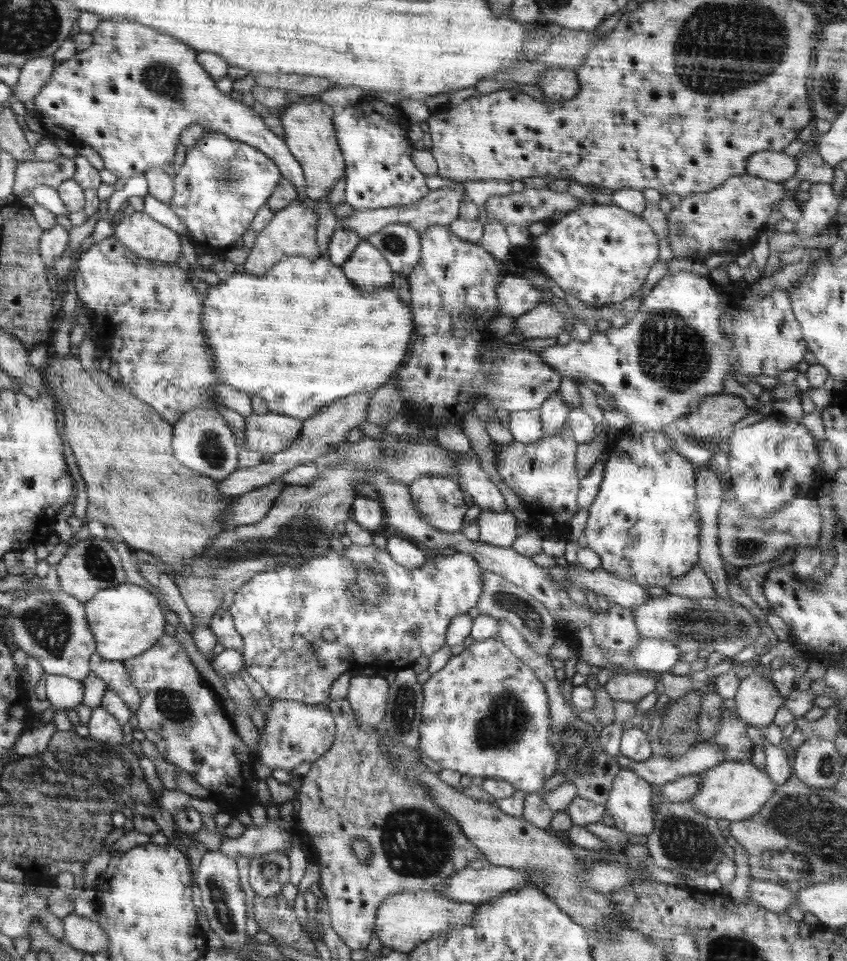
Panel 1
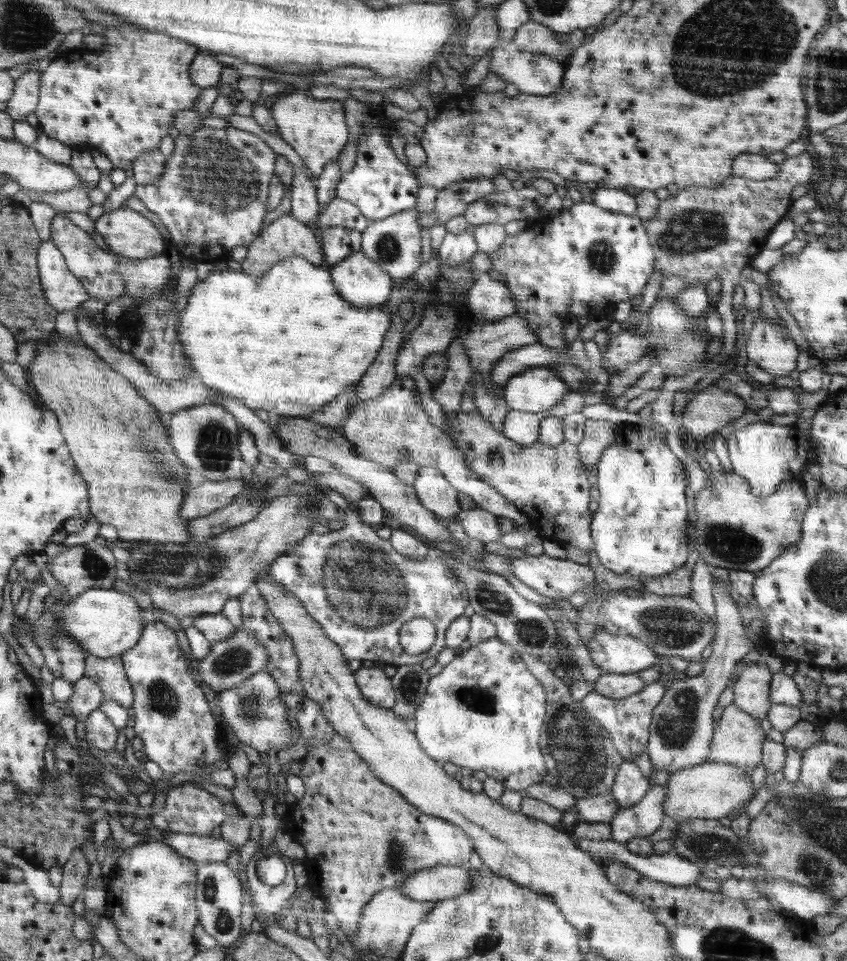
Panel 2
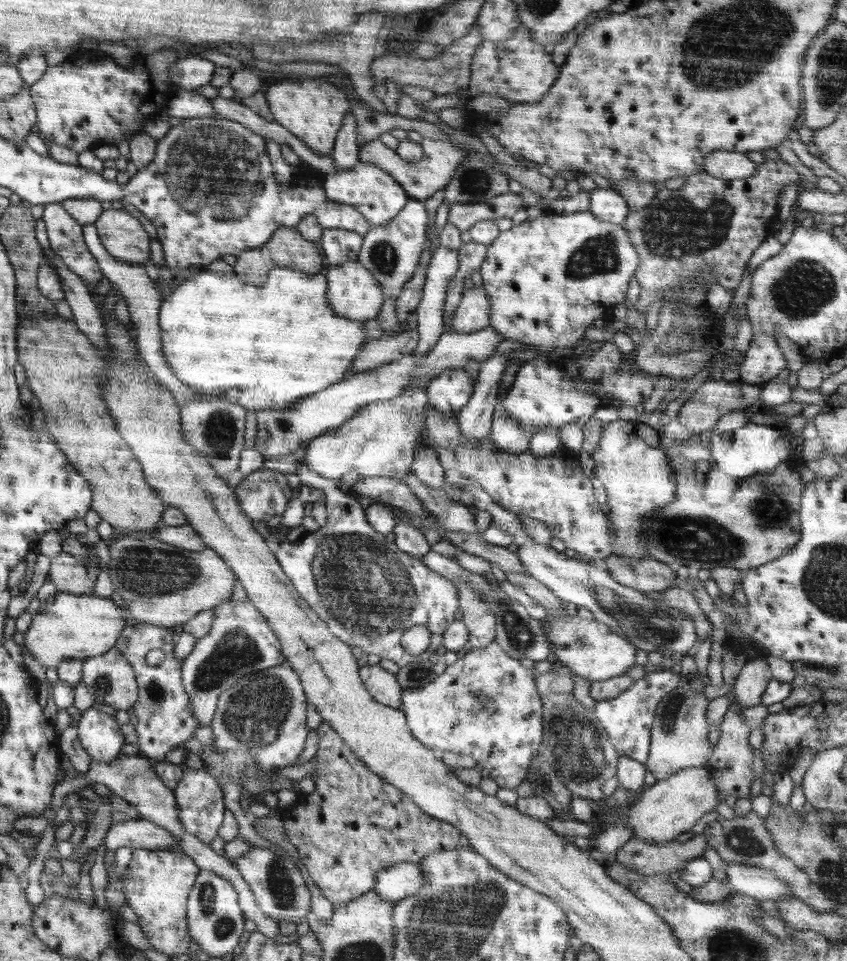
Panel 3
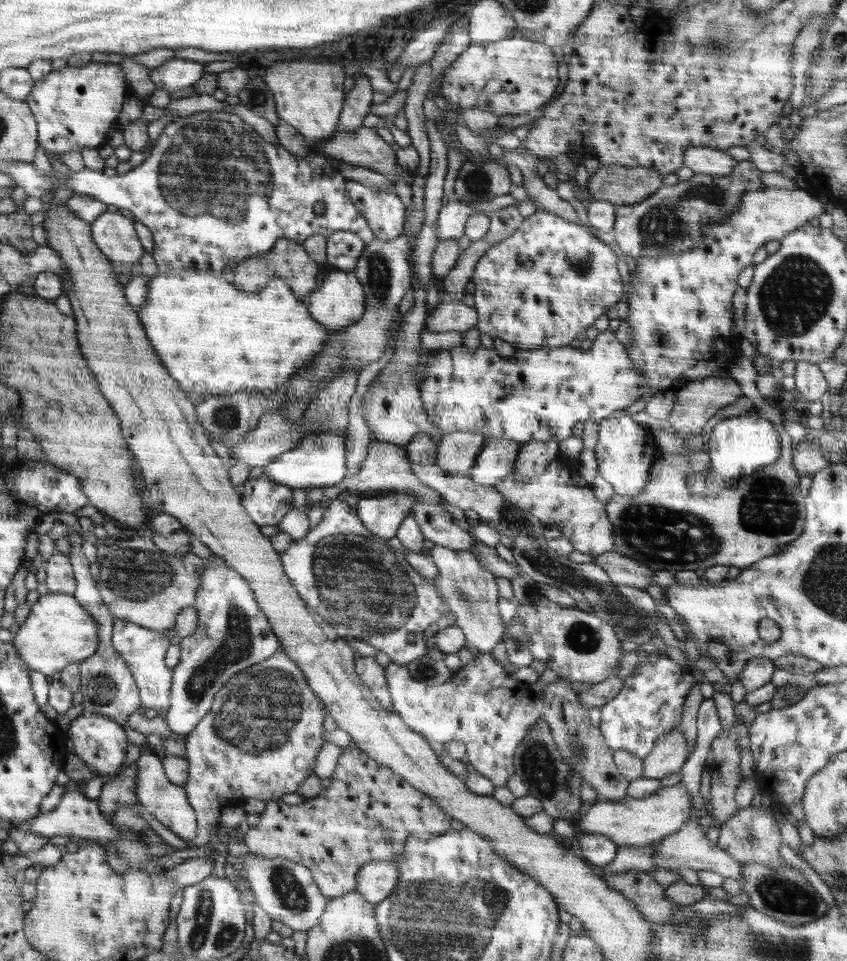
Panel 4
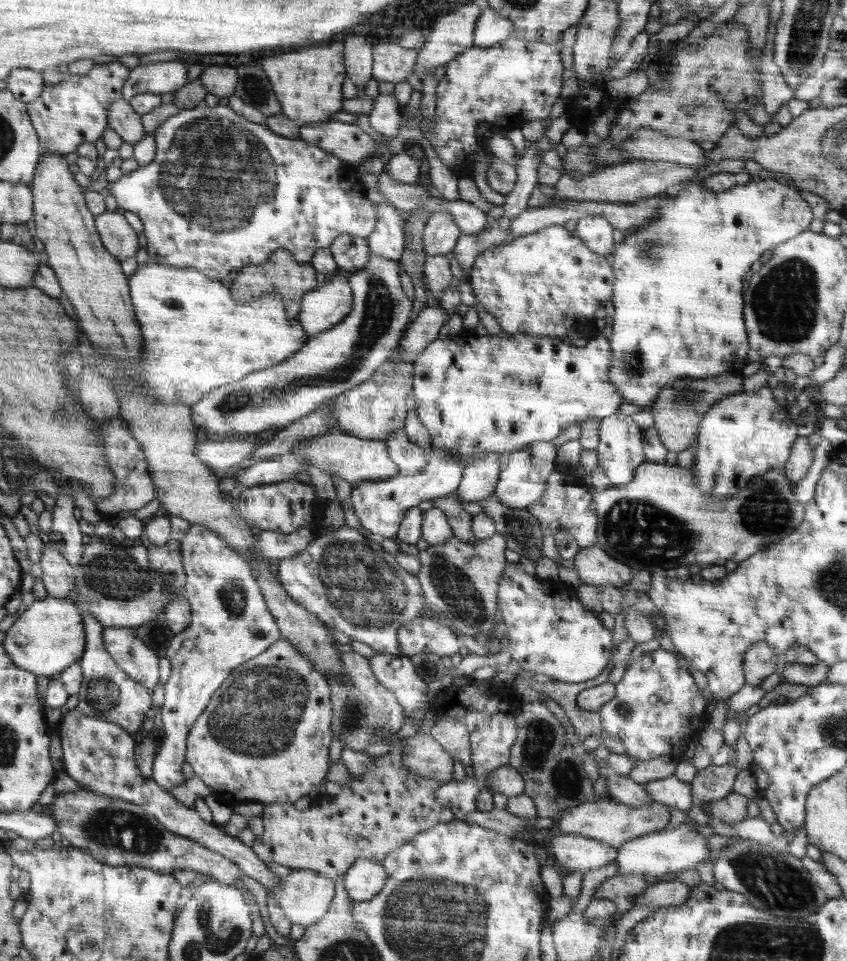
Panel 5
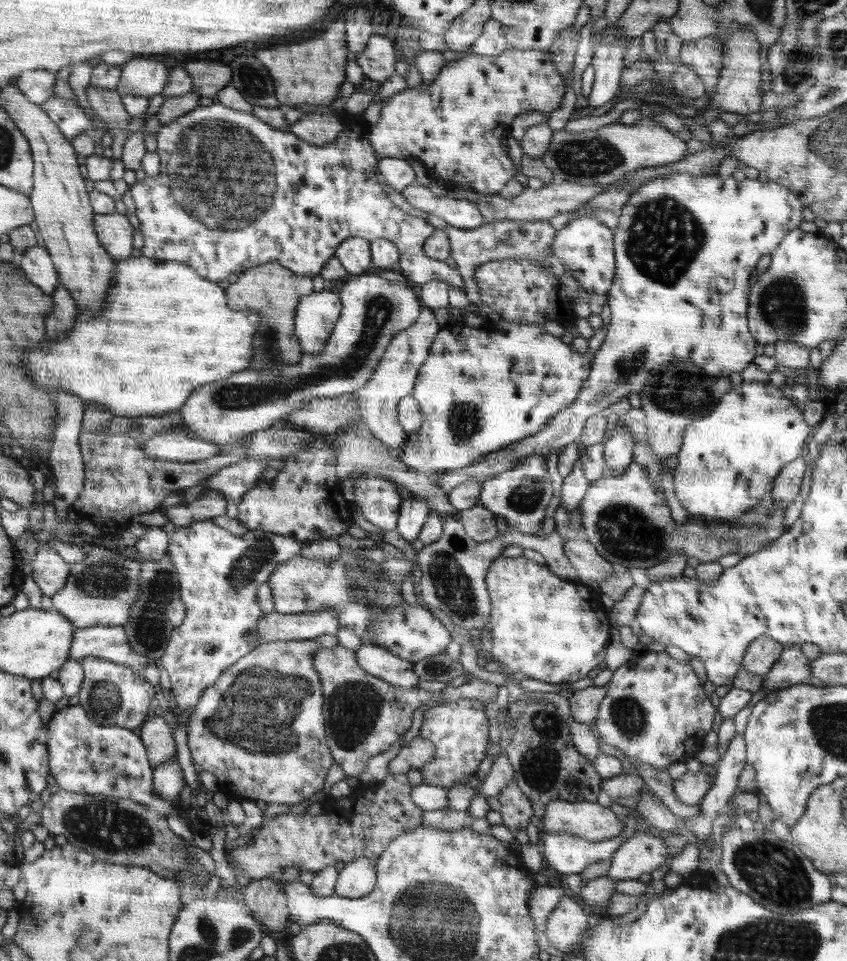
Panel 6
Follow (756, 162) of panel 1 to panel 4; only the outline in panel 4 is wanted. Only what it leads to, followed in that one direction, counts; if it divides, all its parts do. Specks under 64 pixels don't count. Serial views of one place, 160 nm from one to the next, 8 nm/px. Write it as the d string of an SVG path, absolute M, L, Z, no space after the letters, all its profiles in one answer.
M697 146L686 147L681 160L683 166L690 168L692 172L710 175L730 174L738 163L724 150Z

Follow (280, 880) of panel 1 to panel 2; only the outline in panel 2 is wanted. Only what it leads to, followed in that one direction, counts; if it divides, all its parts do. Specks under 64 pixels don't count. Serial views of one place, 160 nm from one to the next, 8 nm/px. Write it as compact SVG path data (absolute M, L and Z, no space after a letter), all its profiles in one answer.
M256 852L247 864L249 892L251 892L252 899L254 899L260 913L274 918L274 915L290 907L292 896L297 889L296 878L292 869L292 860L286 855L279 854L286 865L286 876L282 884L277 886L265 884L256 875L256 864L261 857L261 854Z

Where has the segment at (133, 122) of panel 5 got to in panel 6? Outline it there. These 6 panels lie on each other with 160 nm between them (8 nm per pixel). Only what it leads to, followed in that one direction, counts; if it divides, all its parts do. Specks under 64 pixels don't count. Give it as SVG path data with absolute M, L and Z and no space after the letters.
M88 86L86 98L93 112L97 114L104 123L114 125L115 128L126 128L131 115L122 104L122 96L115 90L102 90Z

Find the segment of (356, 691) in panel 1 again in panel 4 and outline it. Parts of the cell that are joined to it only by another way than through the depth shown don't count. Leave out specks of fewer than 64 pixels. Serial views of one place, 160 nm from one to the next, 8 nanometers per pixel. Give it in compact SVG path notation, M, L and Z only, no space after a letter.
M371 656L360 657L356 660L356 671L360 679L372 691L374 698L385 710L394 711L392 692L385 679L385 667Z

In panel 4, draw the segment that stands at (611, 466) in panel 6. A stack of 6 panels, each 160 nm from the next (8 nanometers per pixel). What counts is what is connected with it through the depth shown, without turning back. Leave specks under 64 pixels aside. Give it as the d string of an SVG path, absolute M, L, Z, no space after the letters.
M630 415L609 417L599 423L598 441L595 447L598 473L606 480L615 495L638 496L648 484L652 464L660 457L660 448L655 433L645 425L634 422Z

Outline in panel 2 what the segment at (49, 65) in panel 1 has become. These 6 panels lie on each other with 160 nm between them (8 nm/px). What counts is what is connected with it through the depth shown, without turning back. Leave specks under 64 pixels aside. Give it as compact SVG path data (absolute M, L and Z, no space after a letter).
M28 70L14 82L13 95L6 101L6 114L12 120L25 120L28 114L36 112L40 101L42 72Z

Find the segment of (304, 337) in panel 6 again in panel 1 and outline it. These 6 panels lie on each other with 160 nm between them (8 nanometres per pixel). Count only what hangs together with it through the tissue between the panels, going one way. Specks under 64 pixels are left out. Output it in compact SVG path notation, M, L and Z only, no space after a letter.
M362 239L356 251L341 267L362 292L376 292L392 284L395 278L389 261L373 243L365 239Z

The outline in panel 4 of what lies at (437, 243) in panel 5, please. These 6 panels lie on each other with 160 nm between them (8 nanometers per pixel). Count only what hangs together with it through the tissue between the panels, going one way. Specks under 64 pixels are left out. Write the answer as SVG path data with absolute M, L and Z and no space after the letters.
M451 198L449 203L440 209L436 220L436 236L440 240L459 239L464 233L466 222L477 210L462 200Z

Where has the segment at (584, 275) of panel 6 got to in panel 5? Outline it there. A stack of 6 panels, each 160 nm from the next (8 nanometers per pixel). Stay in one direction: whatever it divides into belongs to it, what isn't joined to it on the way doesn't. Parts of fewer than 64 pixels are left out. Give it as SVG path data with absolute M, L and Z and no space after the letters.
M600 214L583 217L573 233L598 256L608 256L615 250L613 224Z

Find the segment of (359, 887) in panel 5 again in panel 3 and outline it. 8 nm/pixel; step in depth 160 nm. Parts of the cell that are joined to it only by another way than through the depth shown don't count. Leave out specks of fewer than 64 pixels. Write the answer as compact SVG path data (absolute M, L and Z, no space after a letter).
M399 862L377 872L373 892L386 901L398 901L412 896L423 885L423 874L418 864Z

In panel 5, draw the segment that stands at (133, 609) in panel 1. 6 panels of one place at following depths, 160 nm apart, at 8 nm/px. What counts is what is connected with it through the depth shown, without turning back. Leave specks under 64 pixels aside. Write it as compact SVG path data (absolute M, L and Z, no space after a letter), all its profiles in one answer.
M49 595L23 608L1 642L14 666L48 677L78 663L85 654L86 644L88 636L85 634L84 618L76 603L71 597L54 598Z

